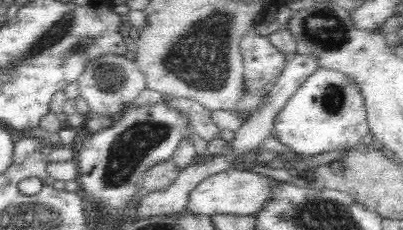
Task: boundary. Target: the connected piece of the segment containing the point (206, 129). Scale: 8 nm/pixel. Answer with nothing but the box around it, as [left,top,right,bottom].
[169,98,220,141]

